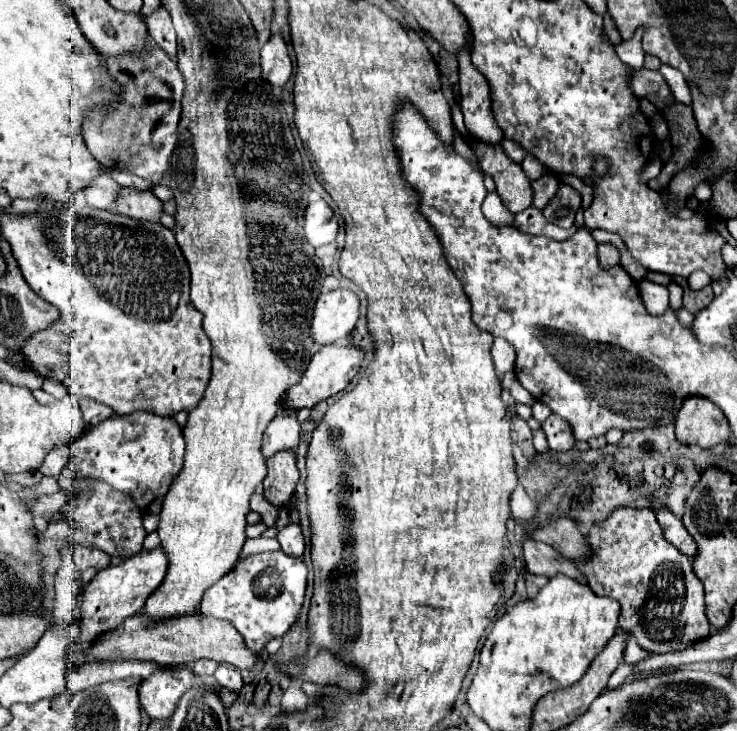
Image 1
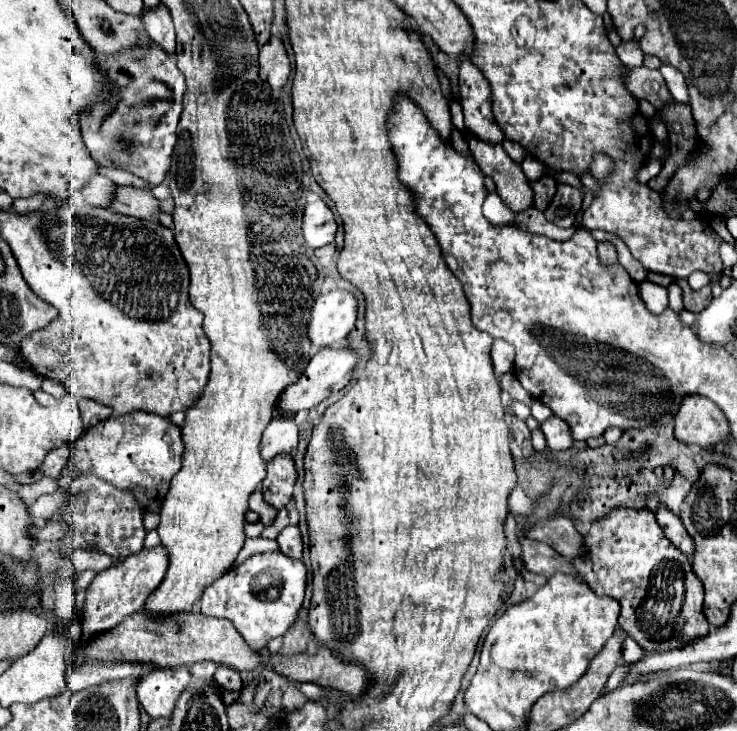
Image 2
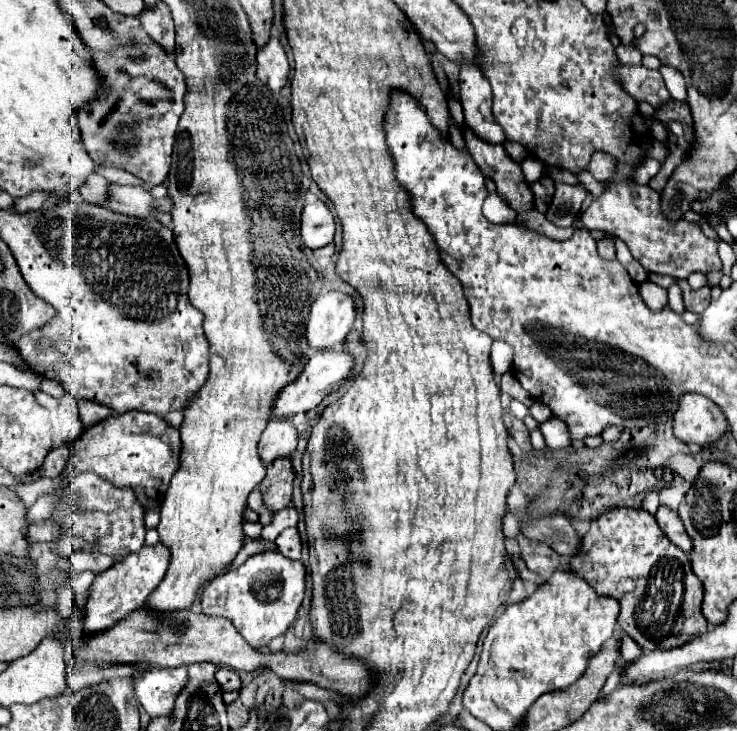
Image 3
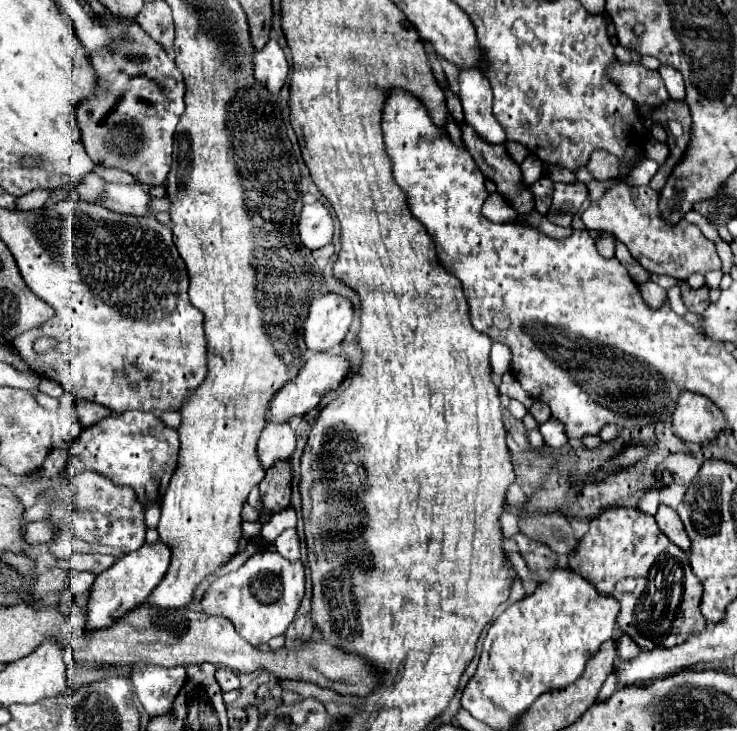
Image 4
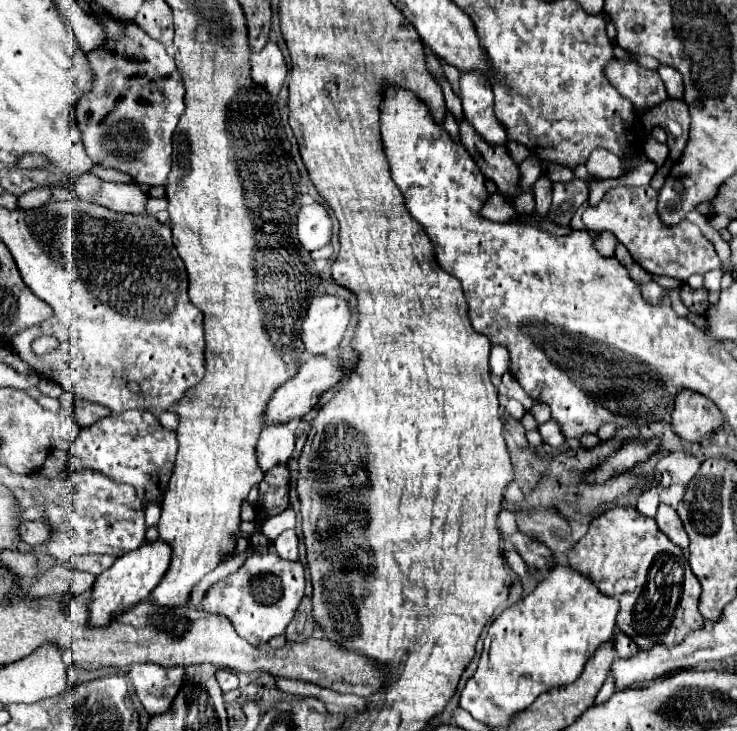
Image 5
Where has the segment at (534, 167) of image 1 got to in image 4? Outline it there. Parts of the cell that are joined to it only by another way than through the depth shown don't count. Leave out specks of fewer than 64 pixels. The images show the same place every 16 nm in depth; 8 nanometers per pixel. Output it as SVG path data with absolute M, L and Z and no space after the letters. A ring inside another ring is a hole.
M532 154L520 164L520 168L522 168L522 176L524 176L526 186L532 186L544 172L542 160L536 160L536 156L532 156Z

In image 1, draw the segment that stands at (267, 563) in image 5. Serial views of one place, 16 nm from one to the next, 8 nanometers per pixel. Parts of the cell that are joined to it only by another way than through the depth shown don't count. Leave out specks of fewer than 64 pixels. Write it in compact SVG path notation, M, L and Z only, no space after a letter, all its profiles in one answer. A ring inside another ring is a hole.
M284 552L246 556L224 578L208 588L200 604L200 612L204 616L230 622L244 638L244 644L254 654L260 654L272 638L284 636L298 620L308 586L306 574L308 570L302 558L288 556Z

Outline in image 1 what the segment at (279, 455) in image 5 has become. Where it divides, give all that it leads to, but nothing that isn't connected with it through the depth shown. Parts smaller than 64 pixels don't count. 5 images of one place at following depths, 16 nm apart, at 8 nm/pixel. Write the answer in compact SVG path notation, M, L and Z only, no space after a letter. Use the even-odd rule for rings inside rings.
M284 408L268 424L264 434L264 456L272 458L280 448L296 448L300 442L300 410Z

